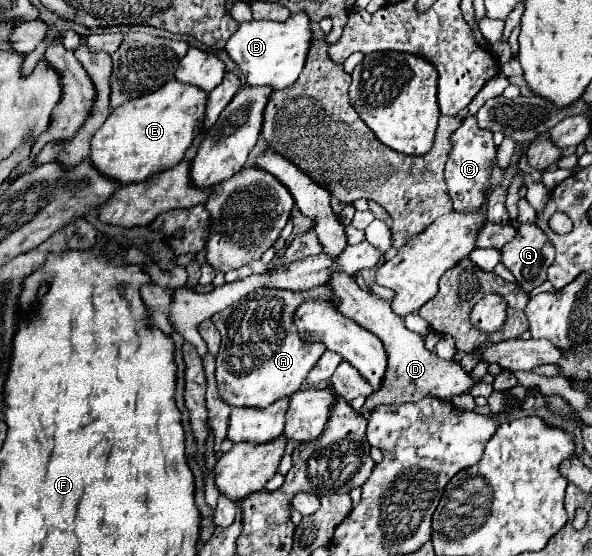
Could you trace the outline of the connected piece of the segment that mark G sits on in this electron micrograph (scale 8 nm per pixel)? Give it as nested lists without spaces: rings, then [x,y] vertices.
[[[536,224],[518,226],[516,238],[500,252],[500,262],[514,274],[516,284],[526,294],[546,282],[546,270],[554,262],[554,246]]]

